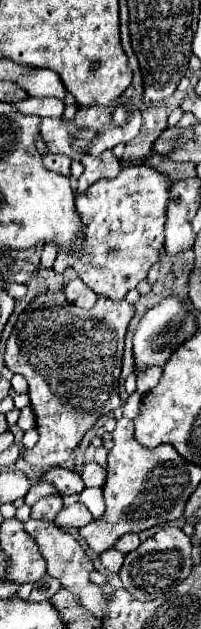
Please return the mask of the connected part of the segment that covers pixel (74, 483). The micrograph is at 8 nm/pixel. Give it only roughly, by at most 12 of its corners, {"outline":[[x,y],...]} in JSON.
{"outline":[[50,468],[44,480],[60,494],[80,494],[82,476],[70,468]]}

